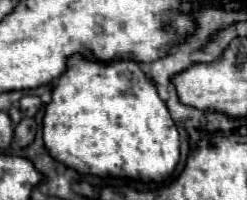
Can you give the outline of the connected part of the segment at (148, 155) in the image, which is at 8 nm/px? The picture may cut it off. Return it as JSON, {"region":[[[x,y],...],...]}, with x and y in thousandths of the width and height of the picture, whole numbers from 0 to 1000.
{"region":[[[324,265],[291,275],[267,305],[267,355],[235,385],[211,445],[211,505],[186,525],[170,655],[194,765],[227,805],[340,875],[656,905],[713,845],[729,795],[721,655],[688,585],[680,525],[648,495],[632,425],[591,395],[567,325],[526,295],[405,315],[389,295],[348,295]]]}

